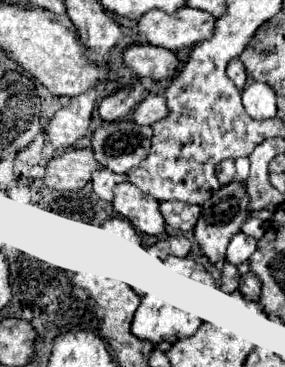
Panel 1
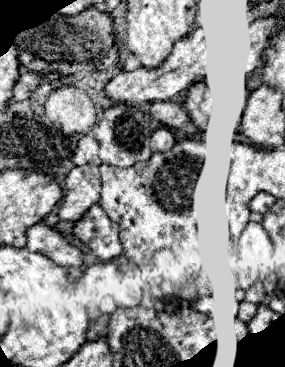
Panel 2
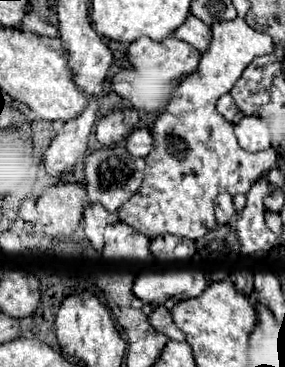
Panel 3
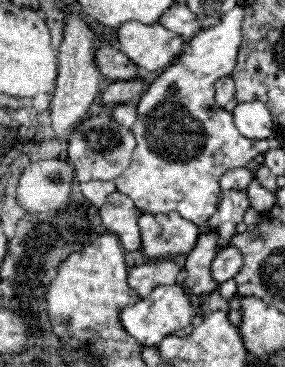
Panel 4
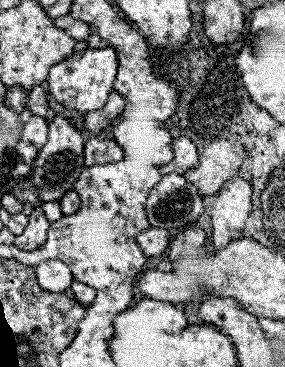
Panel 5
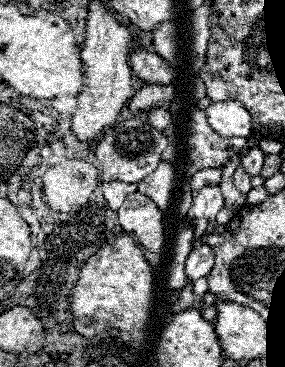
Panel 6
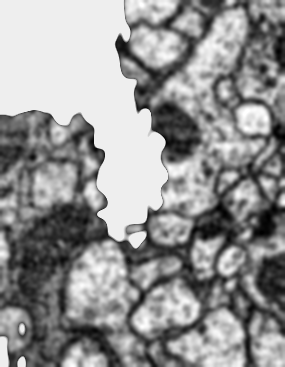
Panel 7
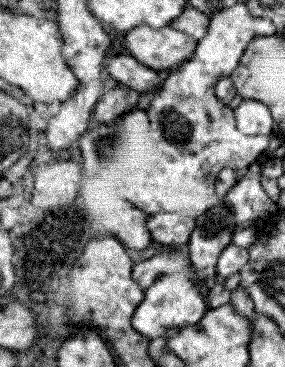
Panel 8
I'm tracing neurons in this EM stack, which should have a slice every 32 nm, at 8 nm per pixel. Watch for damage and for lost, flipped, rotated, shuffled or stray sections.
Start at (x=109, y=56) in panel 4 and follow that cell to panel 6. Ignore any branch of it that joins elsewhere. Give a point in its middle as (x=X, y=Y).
(x=151, y=69)

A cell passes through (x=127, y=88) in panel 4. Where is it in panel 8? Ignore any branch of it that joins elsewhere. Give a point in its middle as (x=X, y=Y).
(x=115, y=103)

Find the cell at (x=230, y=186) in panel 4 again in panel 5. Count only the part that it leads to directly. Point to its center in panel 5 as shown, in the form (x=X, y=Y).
(x=69, y=203)

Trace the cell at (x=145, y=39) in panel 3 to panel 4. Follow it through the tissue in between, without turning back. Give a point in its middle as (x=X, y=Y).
(x=152, y=47)

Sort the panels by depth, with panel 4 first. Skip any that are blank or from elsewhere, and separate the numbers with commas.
4, 6, 2, 7, 8, 3, 1, 5

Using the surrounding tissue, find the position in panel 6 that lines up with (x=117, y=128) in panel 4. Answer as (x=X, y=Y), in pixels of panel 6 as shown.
(x=148, y=129)

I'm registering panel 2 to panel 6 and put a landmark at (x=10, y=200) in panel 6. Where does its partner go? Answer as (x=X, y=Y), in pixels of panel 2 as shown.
(x=20, y=66)

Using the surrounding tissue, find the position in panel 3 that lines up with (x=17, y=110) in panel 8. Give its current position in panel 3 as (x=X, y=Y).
(x=18, y=127)

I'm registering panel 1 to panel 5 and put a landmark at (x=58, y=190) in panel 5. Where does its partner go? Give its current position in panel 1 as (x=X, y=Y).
(x=232, y=186)

